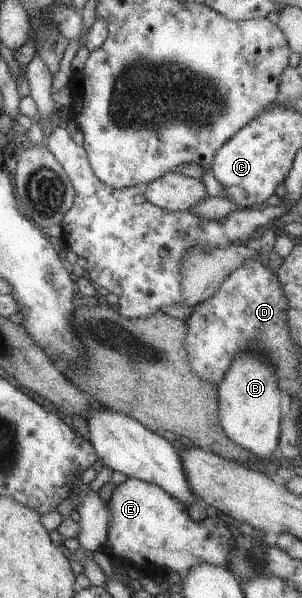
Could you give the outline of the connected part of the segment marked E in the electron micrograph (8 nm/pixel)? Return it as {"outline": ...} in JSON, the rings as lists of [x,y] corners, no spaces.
{"outline":[[[126,478],[115,486],[107,502],[110,521],[102,551],[110,559],[116,557],[118,561],[122,557],[136,563],[142,557],[164,571],[174,571],[180,577],[198,563],[227,569],[226,557],[232,547],[232,535],[218,515],[206,515],[203,520],[194,521],[187,513],[188,505],[180,503],[157,485],[134,478]]]}

